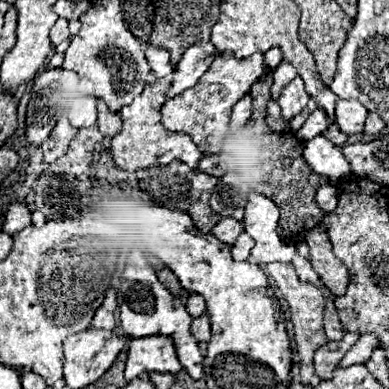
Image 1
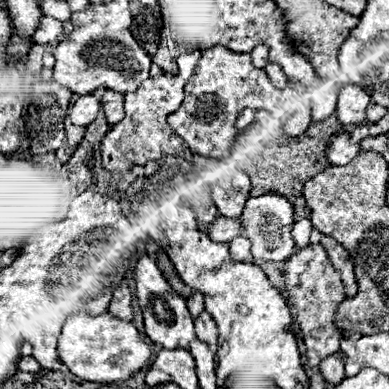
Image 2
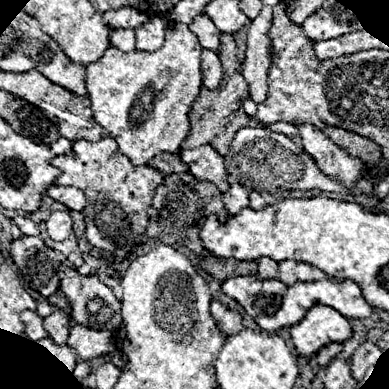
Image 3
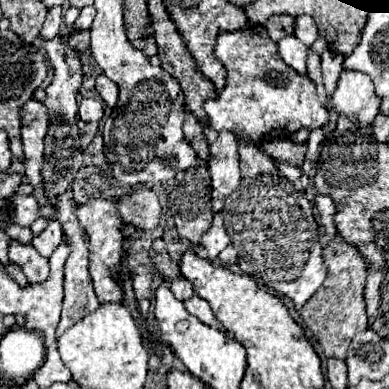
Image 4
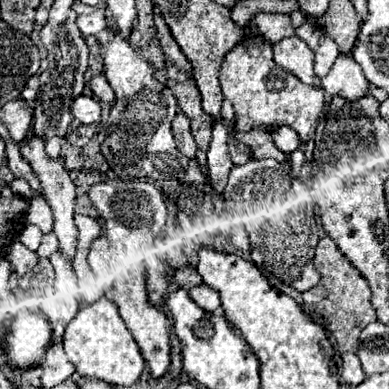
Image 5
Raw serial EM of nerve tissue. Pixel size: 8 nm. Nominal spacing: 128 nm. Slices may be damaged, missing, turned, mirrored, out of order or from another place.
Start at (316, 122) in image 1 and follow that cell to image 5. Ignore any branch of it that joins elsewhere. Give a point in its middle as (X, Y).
(326, 54)

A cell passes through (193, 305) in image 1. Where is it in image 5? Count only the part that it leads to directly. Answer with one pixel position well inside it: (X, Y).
(187, 278)

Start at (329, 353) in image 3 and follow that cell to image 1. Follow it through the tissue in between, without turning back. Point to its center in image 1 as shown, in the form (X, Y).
(164, 382)

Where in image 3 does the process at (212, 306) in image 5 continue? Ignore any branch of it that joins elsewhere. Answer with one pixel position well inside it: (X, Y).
(292, 271)

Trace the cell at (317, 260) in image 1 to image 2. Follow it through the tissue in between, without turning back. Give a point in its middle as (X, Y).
(339, 257)

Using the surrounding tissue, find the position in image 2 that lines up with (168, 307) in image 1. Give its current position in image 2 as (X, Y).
(177, 308)

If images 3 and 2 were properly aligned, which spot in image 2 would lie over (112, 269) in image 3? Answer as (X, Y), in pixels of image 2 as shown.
(85, 184)

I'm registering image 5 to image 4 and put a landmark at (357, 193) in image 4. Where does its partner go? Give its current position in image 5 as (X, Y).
(355, 187)

